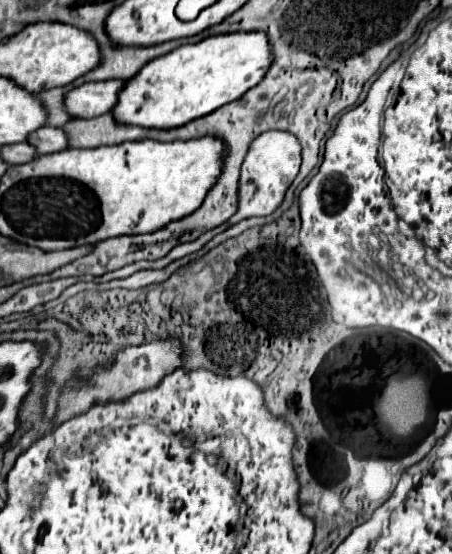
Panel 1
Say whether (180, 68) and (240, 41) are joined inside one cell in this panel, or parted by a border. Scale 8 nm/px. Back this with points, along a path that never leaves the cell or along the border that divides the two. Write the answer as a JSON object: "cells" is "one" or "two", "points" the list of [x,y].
{"cells":"one","points":[[218,61]]}

